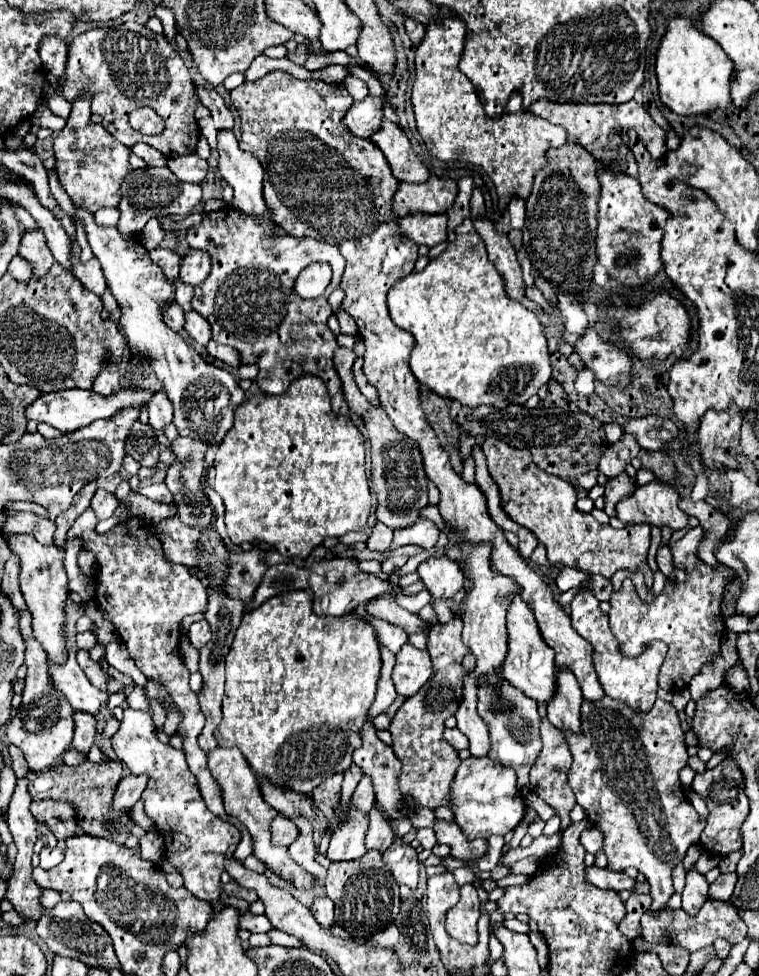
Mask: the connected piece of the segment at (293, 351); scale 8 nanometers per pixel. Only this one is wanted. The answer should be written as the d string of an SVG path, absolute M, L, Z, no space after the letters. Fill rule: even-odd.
M224 206L222 210L204 214L200 224L188 228L186 242L190 244L190 248L206 250L212 256L212 272L200 286L194 288L192 298L192 310L200 312L212 326L212 340L236 348L242 364L256 364L260 368L256 382L266 394L282 394L282 390L286 390L290 382L302 374L320 376L332 398L332 410L336 414L346 416L350 408L342 394L342 382L332 364L332 354L338 344L336 336L330 332L326 324L326 320L332 316L328 296L340 284L340 276L344 272L344 258L338 252L338 248L314 238L298 240L282 230L278 230L278 238L266 238L264 228L258 222L254 222L254 218L248 218L240 210L234 210L232 206ZM312 262L328 262L334 274L330 286L320 298L304 300L294 292L294 282L298 274Z

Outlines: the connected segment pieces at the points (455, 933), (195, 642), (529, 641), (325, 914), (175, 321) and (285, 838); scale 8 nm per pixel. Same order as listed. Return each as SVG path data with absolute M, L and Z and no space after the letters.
M466 884L460 888L460 900L454 908L450 908L446 916L446 932L462 942L462 944L476 944L478 942L478 932L476 924L480 918L480 902L478 894L472 884Z
M206 620L194 622L194 624L190 626L190 630L188 630L188 638L190 638L192 646L200 650L200 648L210 640L210 626L208 626L208 622L206 622Z
M514 598L508 608L508 656L504 660L504 678L520 688L528 698L548 704L556 694L556 664L554 650L542 640L538 622L522 598Z
M316 898L316 902L312 904L310 910L320 926L324 926L324 928L334 926L334 904L330 902L330 898Z
M170 302L170 304L164 306L162 312L164 312L162 318L164 318L166 326L170 326L170 330L174 330L174 332L182 332L182 328L184 328L184 310L176 302Z
M278 816L272 822L272 842L274 844L282 844L282 846L290 846L296 838L298 838L300 830L296 828L296 824L292 820L288 820L286 816Z

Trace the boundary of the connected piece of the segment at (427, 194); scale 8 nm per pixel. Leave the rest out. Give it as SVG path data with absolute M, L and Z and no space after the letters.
M432 176L424 184L402 182L394 196L394 214L410 216L414 212L442 214L446 212L458 194L458 186L450 178Z

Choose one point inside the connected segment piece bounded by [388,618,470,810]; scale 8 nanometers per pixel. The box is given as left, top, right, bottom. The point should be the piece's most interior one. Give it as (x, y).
(428, 762)

